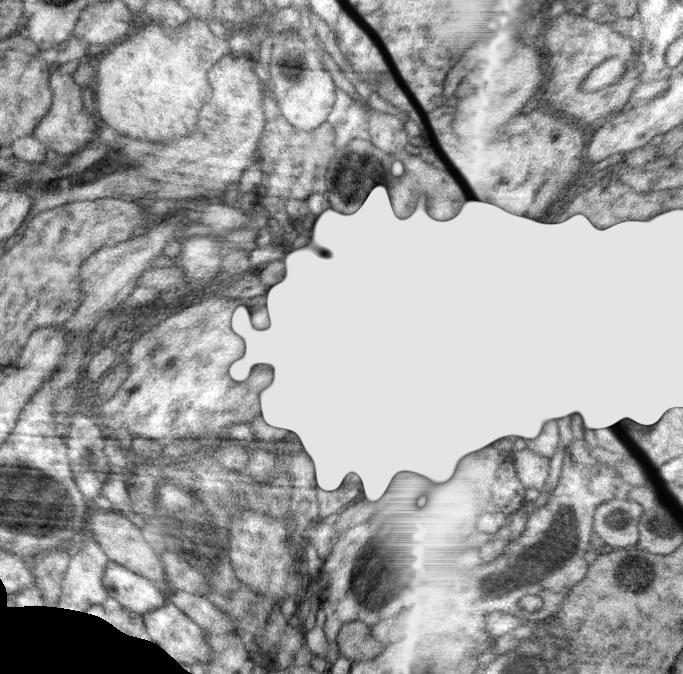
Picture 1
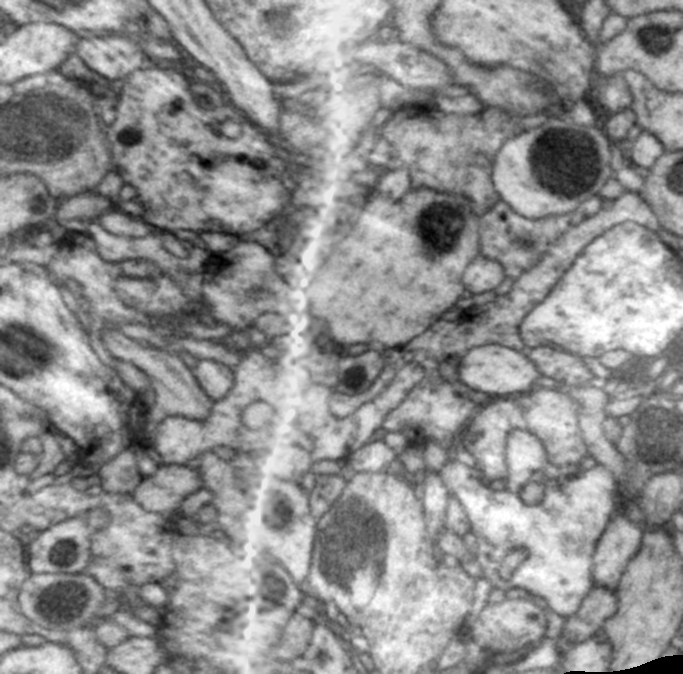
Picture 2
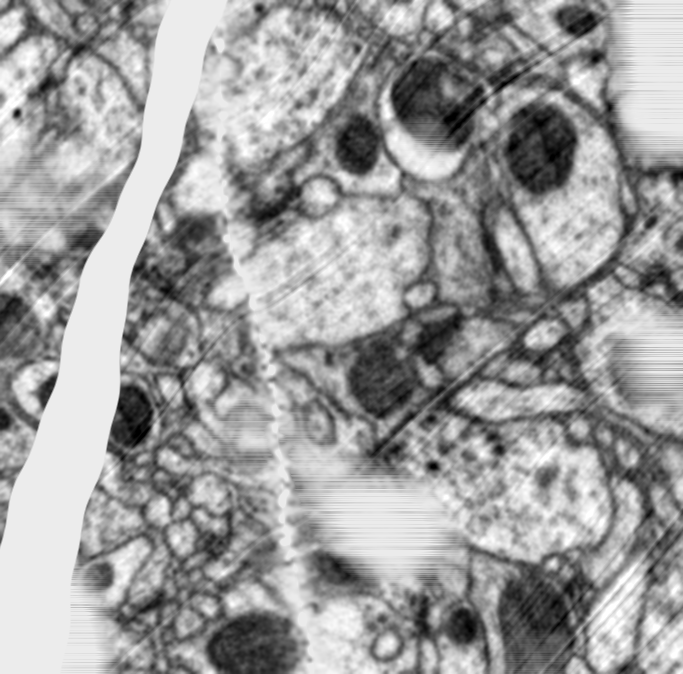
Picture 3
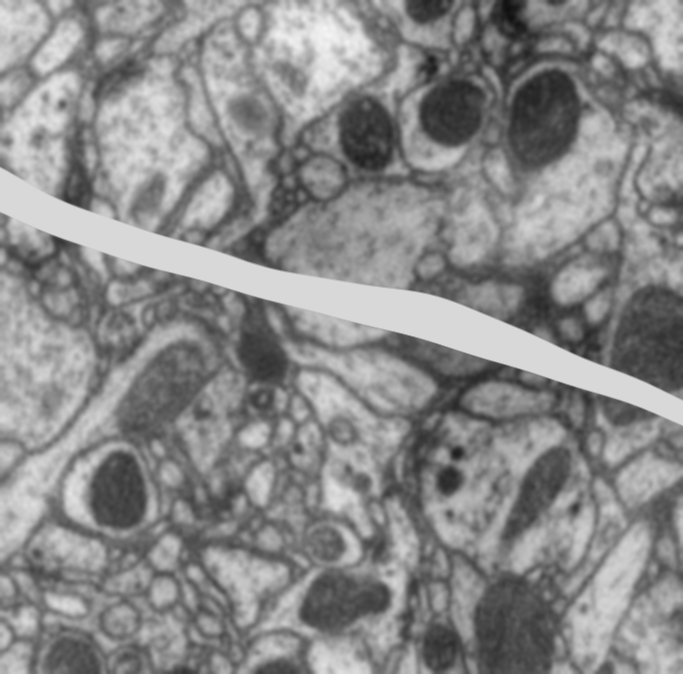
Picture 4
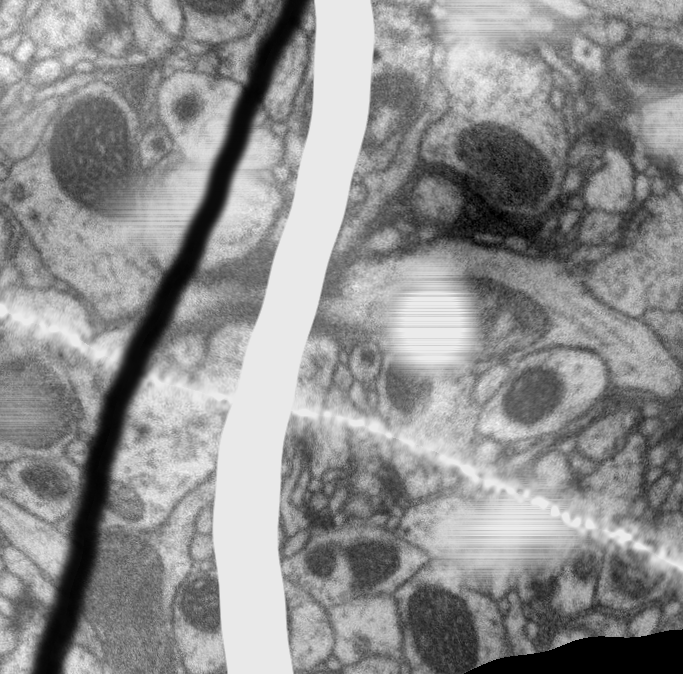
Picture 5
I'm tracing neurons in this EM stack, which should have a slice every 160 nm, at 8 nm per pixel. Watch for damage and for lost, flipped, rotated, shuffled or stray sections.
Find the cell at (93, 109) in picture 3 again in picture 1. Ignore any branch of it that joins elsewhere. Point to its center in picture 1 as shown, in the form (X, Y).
(582, 46)

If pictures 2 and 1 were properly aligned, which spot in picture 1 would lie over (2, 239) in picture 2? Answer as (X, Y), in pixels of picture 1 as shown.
(305, 581)

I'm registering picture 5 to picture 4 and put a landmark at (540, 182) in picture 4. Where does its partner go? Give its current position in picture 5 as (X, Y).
(97, 208)

